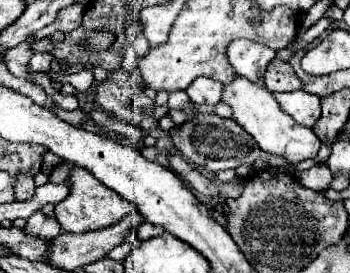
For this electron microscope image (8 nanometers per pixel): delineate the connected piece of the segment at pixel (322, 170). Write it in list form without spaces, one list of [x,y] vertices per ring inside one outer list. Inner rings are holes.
[[[316,164],[310,170],[304,172],[296,172],[300,184],[304,184],[306,188],[312,190],[326,190],[332,184],[332,170],[326,164]]]

